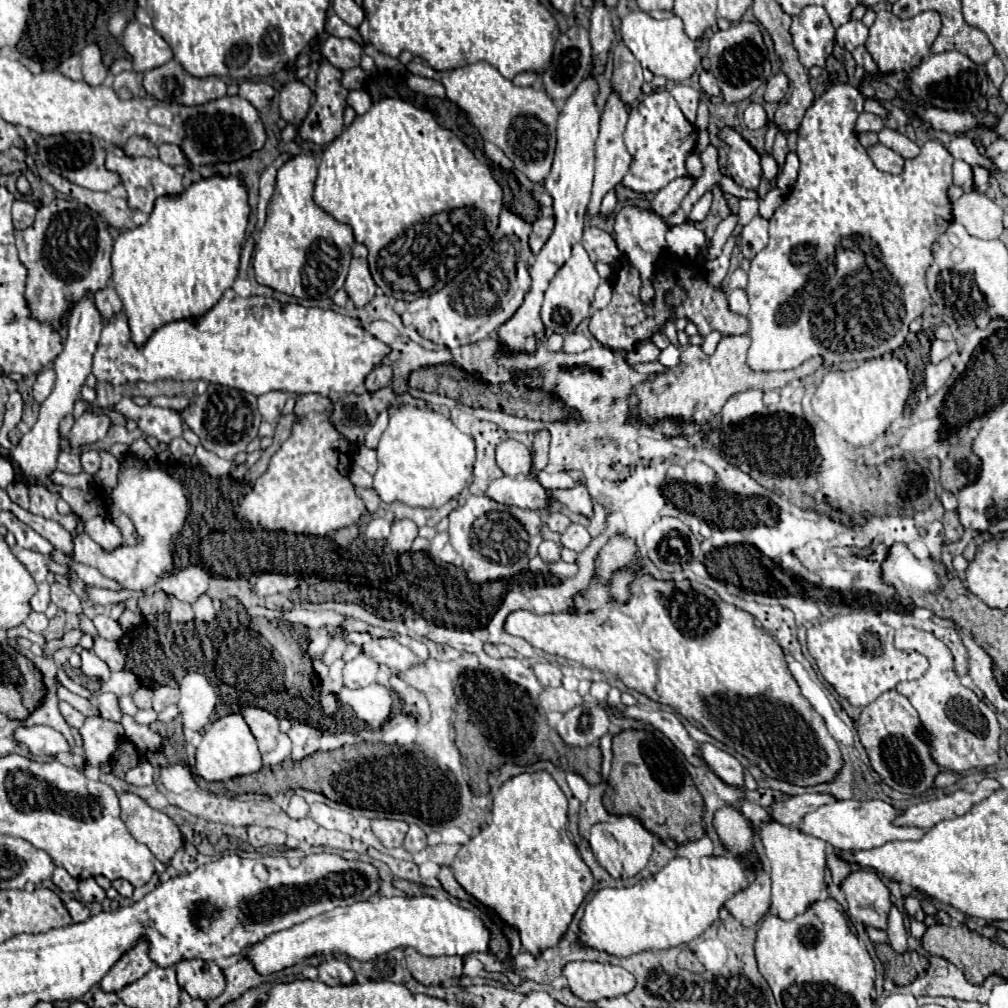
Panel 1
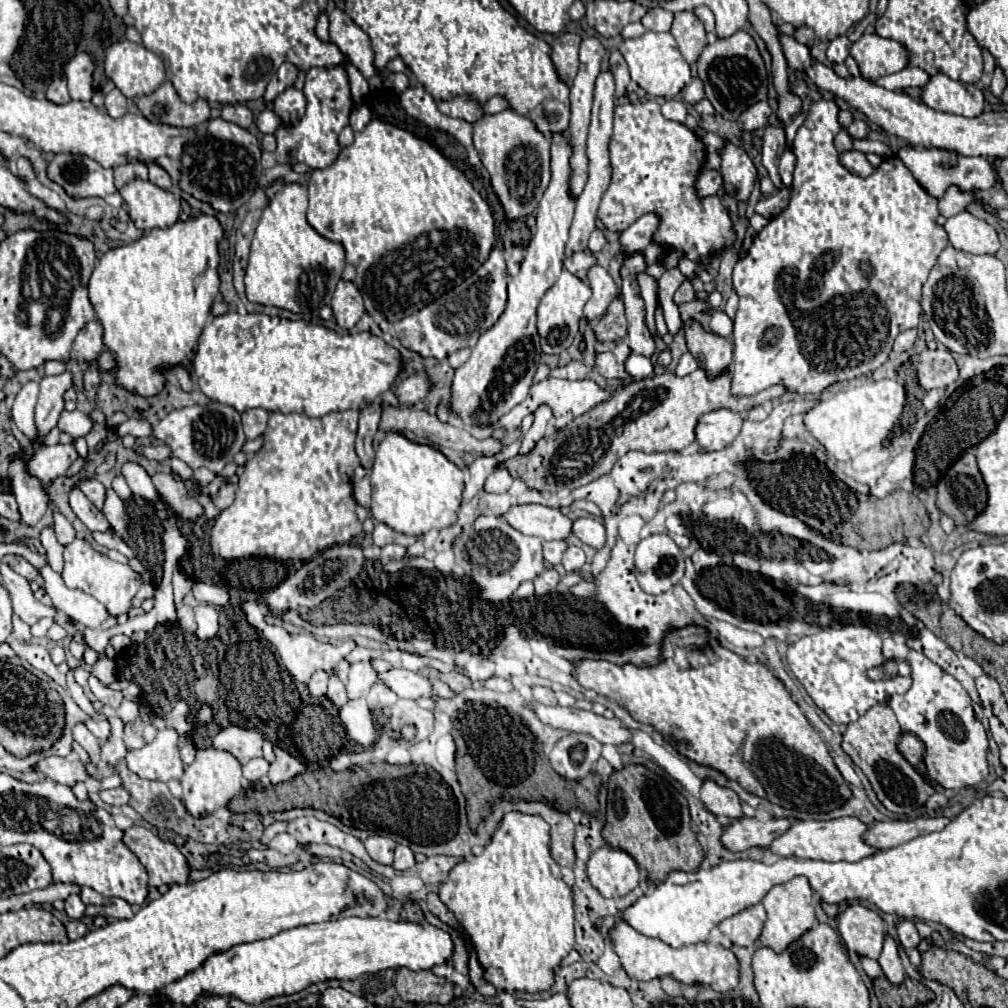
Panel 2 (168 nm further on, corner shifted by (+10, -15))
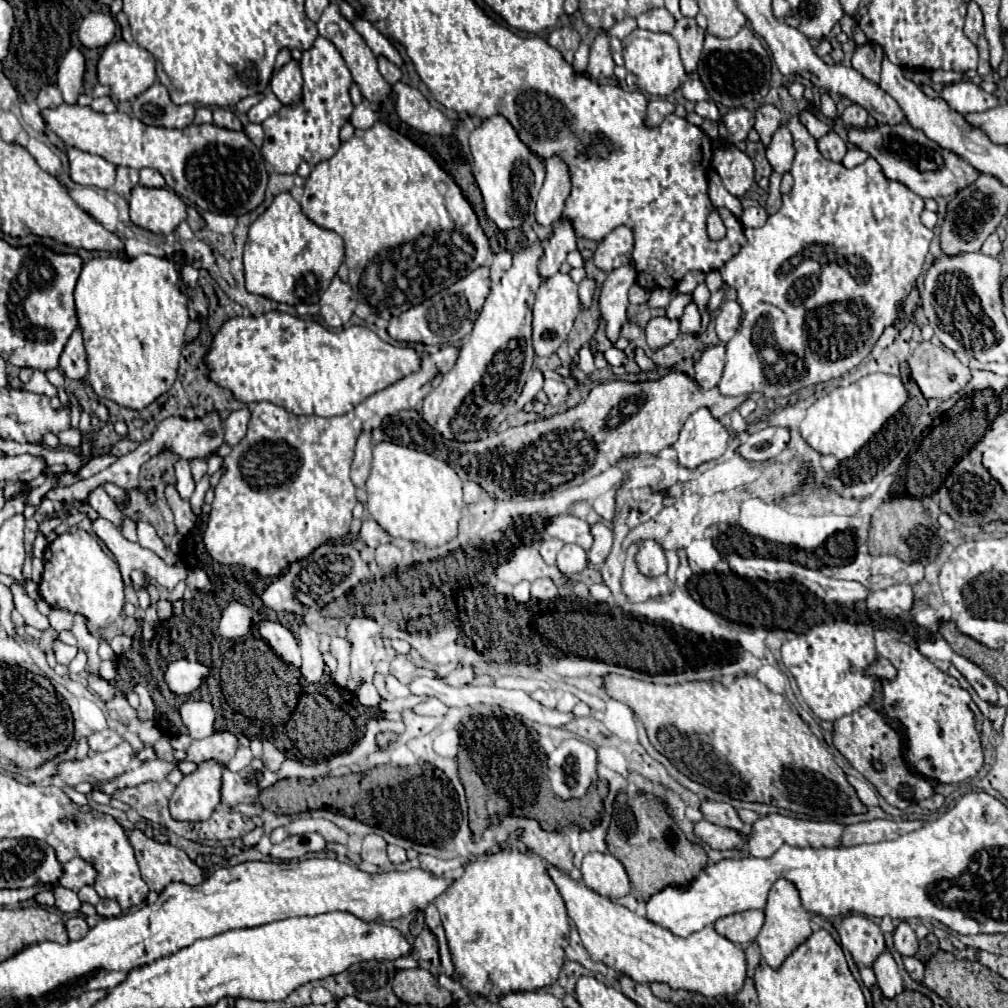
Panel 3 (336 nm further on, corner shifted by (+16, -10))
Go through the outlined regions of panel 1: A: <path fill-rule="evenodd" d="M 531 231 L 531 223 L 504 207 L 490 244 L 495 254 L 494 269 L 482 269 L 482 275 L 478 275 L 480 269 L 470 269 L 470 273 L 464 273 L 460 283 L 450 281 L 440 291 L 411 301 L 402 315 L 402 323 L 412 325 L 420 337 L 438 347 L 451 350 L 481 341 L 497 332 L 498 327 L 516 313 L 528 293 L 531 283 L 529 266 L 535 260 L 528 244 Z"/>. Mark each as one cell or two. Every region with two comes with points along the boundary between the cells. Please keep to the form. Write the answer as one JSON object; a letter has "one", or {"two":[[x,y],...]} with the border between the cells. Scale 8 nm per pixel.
{"A":"one"}

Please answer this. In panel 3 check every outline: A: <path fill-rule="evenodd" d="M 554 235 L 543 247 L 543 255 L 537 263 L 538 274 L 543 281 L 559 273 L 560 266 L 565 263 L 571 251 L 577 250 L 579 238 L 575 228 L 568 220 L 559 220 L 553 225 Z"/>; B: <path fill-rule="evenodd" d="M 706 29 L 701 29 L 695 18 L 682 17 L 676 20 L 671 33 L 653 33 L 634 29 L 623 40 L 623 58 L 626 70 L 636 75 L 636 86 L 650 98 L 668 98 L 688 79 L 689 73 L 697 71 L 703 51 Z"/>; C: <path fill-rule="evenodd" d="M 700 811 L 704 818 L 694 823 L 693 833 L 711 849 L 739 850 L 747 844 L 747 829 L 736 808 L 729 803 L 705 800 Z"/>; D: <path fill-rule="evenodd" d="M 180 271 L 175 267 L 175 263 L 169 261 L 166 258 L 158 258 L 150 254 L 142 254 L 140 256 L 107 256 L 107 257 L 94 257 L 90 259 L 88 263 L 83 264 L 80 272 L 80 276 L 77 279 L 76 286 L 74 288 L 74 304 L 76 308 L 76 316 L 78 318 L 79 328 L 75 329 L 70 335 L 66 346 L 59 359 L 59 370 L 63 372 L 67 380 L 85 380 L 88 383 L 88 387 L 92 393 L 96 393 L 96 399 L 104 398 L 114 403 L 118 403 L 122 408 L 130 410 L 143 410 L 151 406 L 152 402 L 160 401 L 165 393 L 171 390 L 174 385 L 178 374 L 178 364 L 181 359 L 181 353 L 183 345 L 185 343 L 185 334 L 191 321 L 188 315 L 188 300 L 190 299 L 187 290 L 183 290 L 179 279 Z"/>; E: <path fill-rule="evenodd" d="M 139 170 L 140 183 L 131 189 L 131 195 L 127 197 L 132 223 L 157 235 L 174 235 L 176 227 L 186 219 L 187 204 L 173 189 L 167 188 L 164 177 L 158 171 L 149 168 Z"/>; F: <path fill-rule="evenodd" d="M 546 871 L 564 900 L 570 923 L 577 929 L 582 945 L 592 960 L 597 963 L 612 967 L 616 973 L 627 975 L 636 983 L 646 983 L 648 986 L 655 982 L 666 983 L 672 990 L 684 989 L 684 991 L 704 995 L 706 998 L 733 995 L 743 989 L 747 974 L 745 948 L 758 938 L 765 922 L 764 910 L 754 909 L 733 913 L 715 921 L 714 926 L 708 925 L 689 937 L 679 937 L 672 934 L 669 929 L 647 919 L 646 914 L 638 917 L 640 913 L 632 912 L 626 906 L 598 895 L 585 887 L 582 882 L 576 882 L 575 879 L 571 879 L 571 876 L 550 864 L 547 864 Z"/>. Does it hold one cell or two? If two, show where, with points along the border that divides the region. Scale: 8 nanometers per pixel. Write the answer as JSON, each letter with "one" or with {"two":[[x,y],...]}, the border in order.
{"A":"one","B":{"two":[[670,33],[677,42],[678,54],[687,75]]},"C":{"two":[[703,818],[720,826],[745,833]]},"D":{"two":[[79,327],[87,360],[86,380]]},"E":{"two":[[138,184],[152,187],[166,188]]},"F":{"two":[[714,926],[714,929],[720,934],[744,948]]}}

